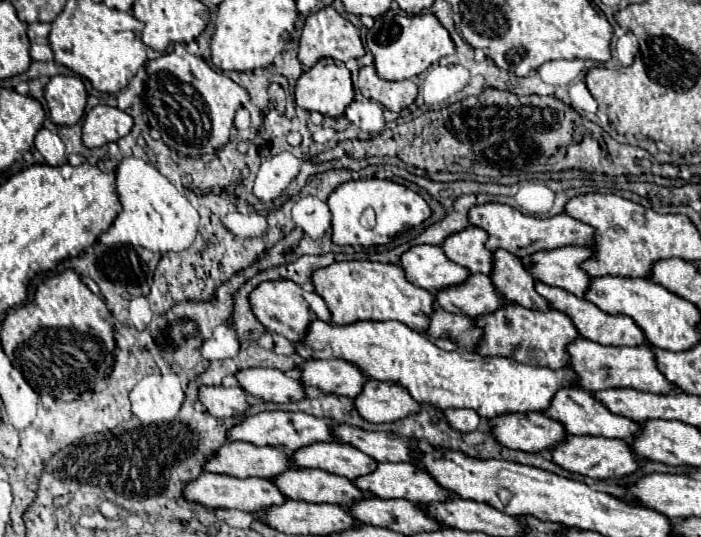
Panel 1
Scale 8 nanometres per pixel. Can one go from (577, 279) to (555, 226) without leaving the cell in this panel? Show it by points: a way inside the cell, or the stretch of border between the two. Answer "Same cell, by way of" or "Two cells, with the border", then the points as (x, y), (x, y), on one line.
Two cells, with the border (522, 258), (531, 256), (533, 255), (533, 253), (538, 253), (539, 251), (552, 251), (569, 245), (581, 247), (585, 246), (592, 248)

